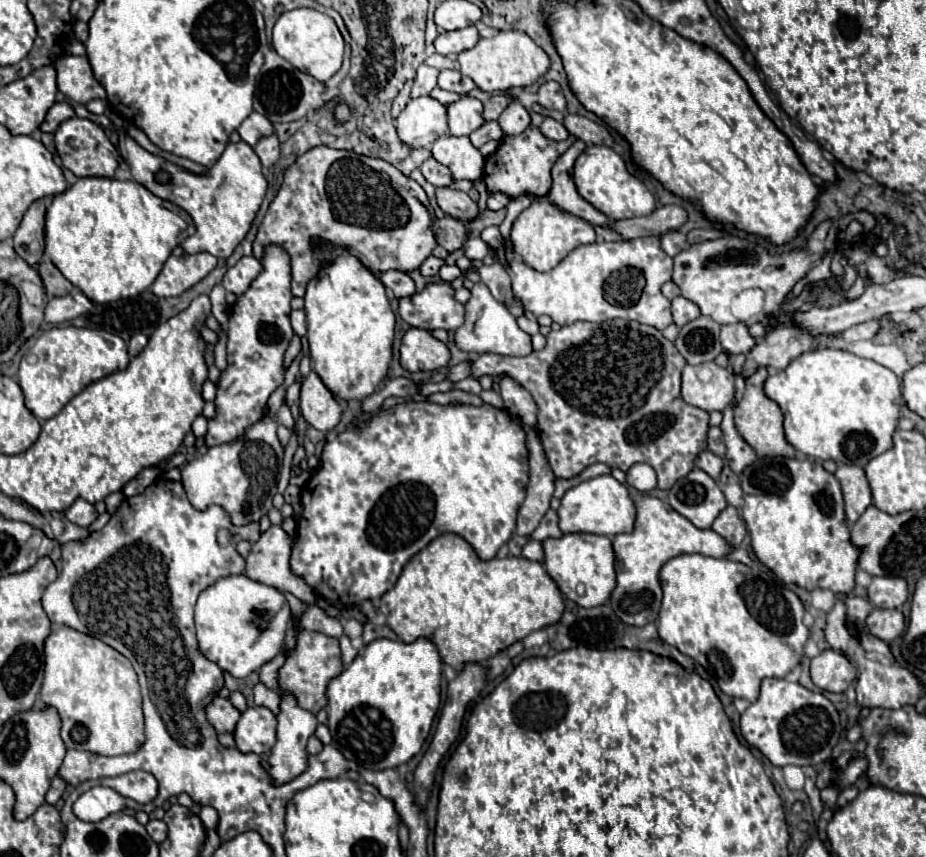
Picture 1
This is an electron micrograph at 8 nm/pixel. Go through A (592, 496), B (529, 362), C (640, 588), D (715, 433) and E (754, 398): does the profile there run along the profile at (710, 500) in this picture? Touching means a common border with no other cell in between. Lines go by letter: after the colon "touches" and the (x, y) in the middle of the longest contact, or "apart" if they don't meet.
A: apart
B: touches (680, 478)
C: touches (686, 518)
D: apart
E: apart

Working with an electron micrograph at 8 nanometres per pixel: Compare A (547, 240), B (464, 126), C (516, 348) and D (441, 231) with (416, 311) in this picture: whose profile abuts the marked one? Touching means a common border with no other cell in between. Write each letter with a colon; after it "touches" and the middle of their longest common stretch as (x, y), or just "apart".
A: apart
B: apart
C: touches (464, 317)
D: apart

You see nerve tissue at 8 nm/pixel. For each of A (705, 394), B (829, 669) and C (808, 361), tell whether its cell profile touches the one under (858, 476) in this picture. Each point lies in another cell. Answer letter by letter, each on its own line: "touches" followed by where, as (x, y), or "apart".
A: apart
B: apart
C: touches (852, 464)

